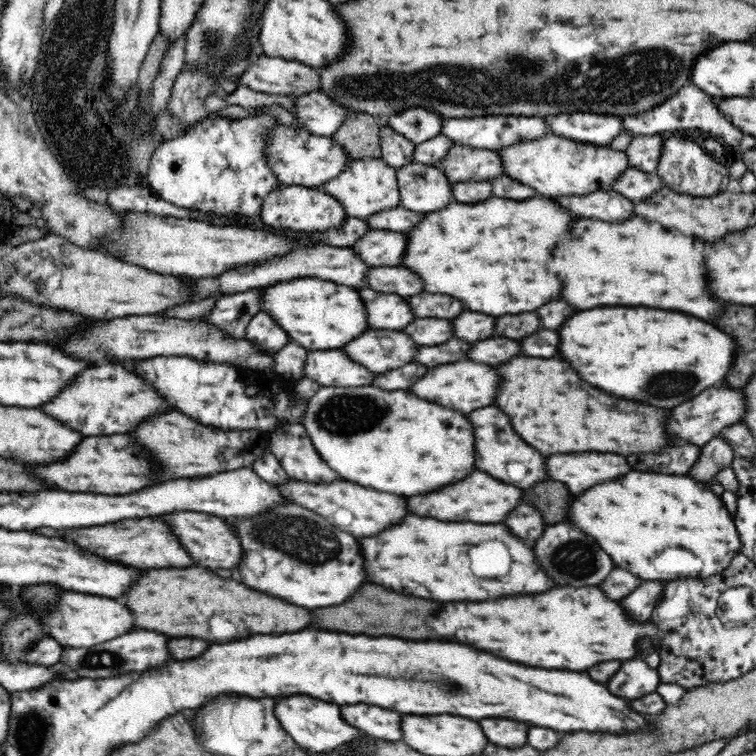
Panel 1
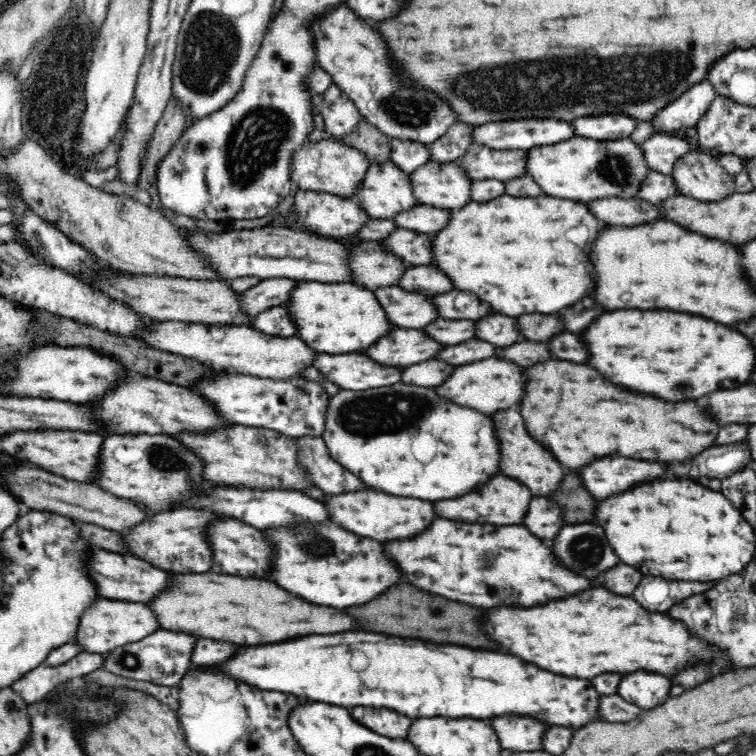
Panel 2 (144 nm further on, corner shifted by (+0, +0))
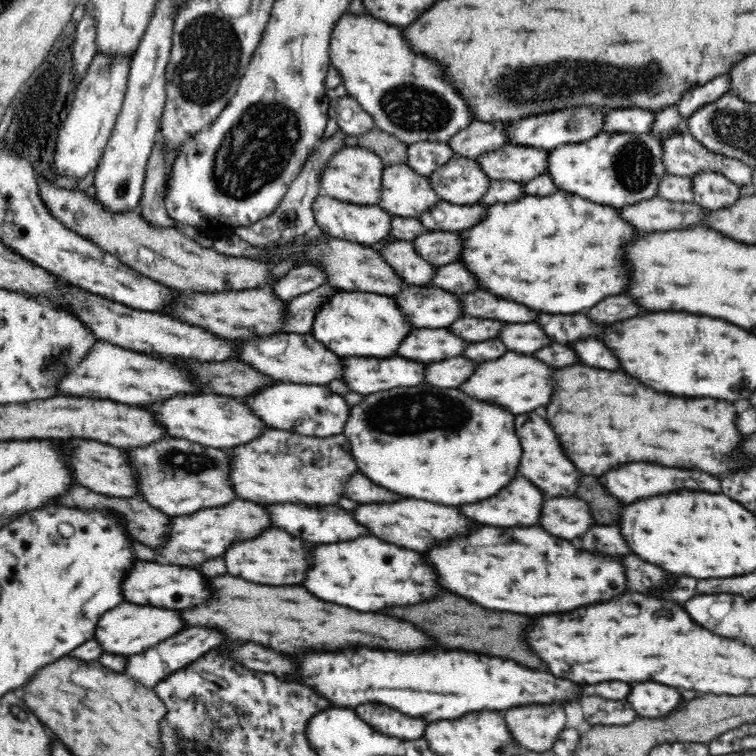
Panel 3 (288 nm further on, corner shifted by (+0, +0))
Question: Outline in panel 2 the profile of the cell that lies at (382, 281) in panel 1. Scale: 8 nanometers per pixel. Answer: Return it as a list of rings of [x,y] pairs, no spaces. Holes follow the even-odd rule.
[[[410,266],[398,286],[424,296],[436,296],[450,292],[454,288],[454,282],[450,282],[450,278],[436,266]]]

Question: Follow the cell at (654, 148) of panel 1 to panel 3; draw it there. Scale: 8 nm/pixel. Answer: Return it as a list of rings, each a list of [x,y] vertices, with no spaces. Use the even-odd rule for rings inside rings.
[[[692,134],[666,136],[664,142],[664,164],[670,174],[694,178],[704,172],[722,174],[736,186],[744,188],[752,184],[752,170],[748,164],[726,158],[720,154],[712,154],[702,142],[698,142]]]

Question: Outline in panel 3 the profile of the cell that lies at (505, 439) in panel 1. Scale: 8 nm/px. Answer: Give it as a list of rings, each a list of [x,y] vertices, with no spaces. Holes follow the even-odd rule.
[[[538,412],[532,414],[522,414],[516,418],[516,426],[518,426],[518,434],[522,440],[522,448],[524,448],[524,462],[522,462],[522,474],[526,476],[526,480],[538,484],[546,496],[576,496],[578,488],[580,488],[580,480],[582,480],[582,472],[576,468],[576,464],[566,456],[552,424],[548,422],[546,416],[540,416]]]

